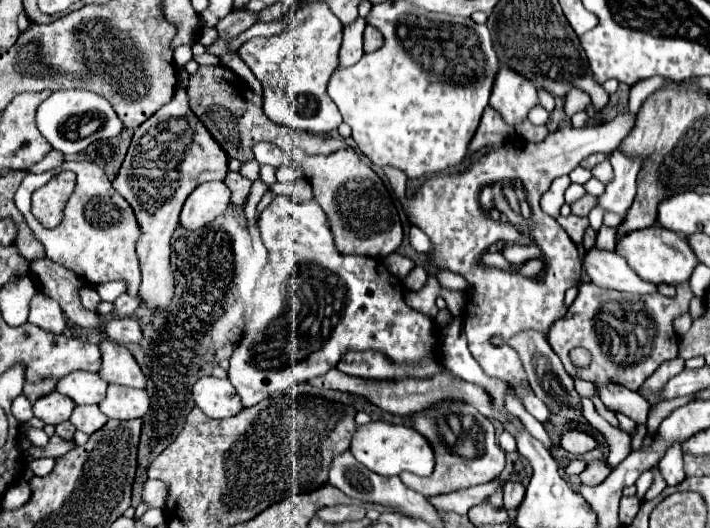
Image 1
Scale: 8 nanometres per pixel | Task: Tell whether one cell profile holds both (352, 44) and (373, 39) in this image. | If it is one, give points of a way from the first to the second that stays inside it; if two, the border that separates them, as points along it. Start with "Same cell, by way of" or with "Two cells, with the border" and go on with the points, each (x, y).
Two cells, with the border (364, 53), (363, 34), (365, 26), (368, 23)

